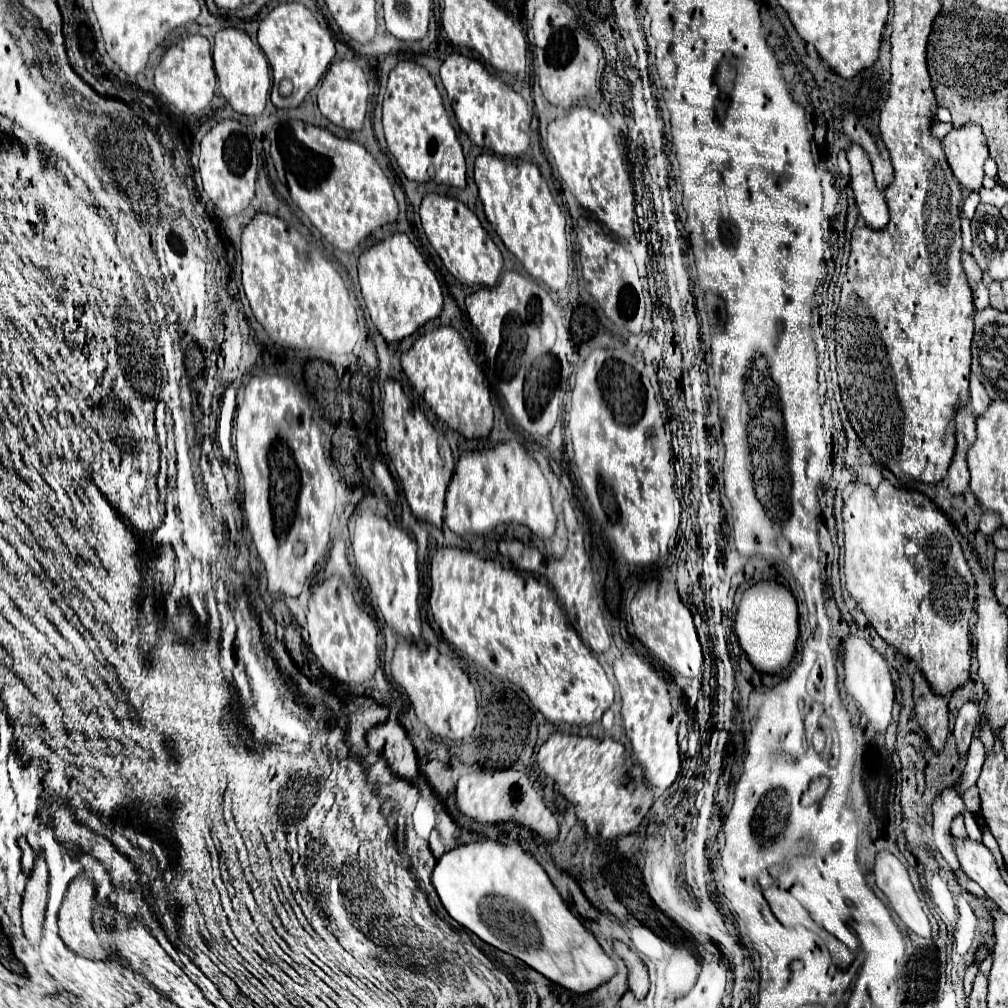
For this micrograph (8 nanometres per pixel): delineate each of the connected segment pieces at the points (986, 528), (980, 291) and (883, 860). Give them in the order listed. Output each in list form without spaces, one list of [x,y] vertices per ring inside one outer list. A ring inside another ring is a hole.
[[[985,511],[985,513],[981,515],[979,529],[981,529],[985,535],[993,535],[993,533],[995,533],[999,527],[1001,527],[1001,519],[999,519],[999,515],[989,513],[989,511]]]
[[[979,283],[979,285],[973,289],[973,301],[975,301],[975,309],[977,309],[977,311],[989,307],[989,291],[985,289],[983,283]]]
[[[881,851],[875,859],[875,883],[889,899],[895,913],[901,921],[919,937],[931,937],[929,919],[921,907],[921,901],[909,881],[909,873],[905,865],[891,855],[889,851]]]

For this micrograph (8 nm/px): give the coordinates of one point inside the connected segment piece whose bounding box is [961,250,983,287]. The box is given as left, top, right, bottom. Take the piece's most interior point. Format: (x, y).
(974, 274)

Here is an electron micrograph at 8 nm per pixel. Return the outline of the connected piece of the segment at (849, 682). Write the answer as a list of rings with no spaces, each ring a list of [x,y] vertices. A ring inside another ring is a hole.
[[[851,635],[845,641],[845,689],[857,701],[863,715],[875,725],[875,729],[885,735],[891,723],[891,713],[895,705],[895,687],[885,659],[859,635]]]

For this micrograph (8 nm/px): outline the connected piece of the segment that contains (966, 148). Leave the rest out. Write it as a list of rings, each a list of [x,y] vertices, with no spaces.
[[[967,123],[959,129],[951,129],[943,139],[943,149],[955,179],[969,191],[983,187],[983,163],[989,157],[989,145],[979,125]]]

